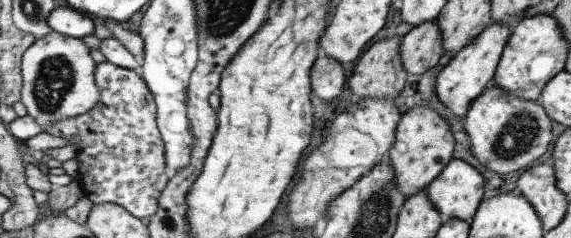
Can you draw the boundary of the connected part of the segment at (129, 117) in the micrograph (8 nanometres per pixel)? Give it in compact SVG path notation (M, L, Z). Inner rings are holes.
M106 60L100 63L95 63L93 78L99 91L98 103L94 104L94 107L89 109L88 112L81 113L80 116L69 117L65 120L57 121L57 124L50 124L43 132L48 133L48 135L52 135L52 137L62 137L62 139L66 139L68 144L76 145L77 150L73 158L76 159L76 175L81 181L79 186L84 193L89 196L89 200L93 204L116 204L123 207L130 215L132 215L132 217L137 217L138 219L142 219L143 217L148 218L157 210L158 196L160 195L162 188L167 184L170 175L167 165L165 164L165 149L163 141L160 139L161 133L158 131L155 122L156 110L152 94L148 91L148 88L146 87L144 80L141 78L141 74L138 70L118 67L117 65L114 65Z

